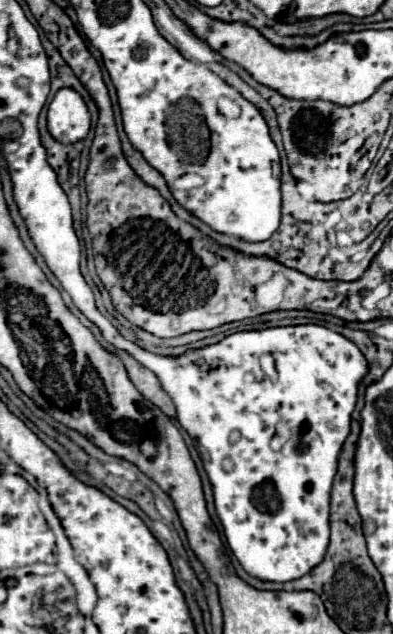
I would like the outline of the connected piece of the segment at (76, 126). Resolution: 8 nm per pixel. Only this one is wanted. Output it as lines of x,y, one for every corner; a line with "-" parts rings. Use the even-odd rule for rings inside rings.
72,88
56,92
48,106
48,132
60,144
84,140
90,130
90,114
82,96

